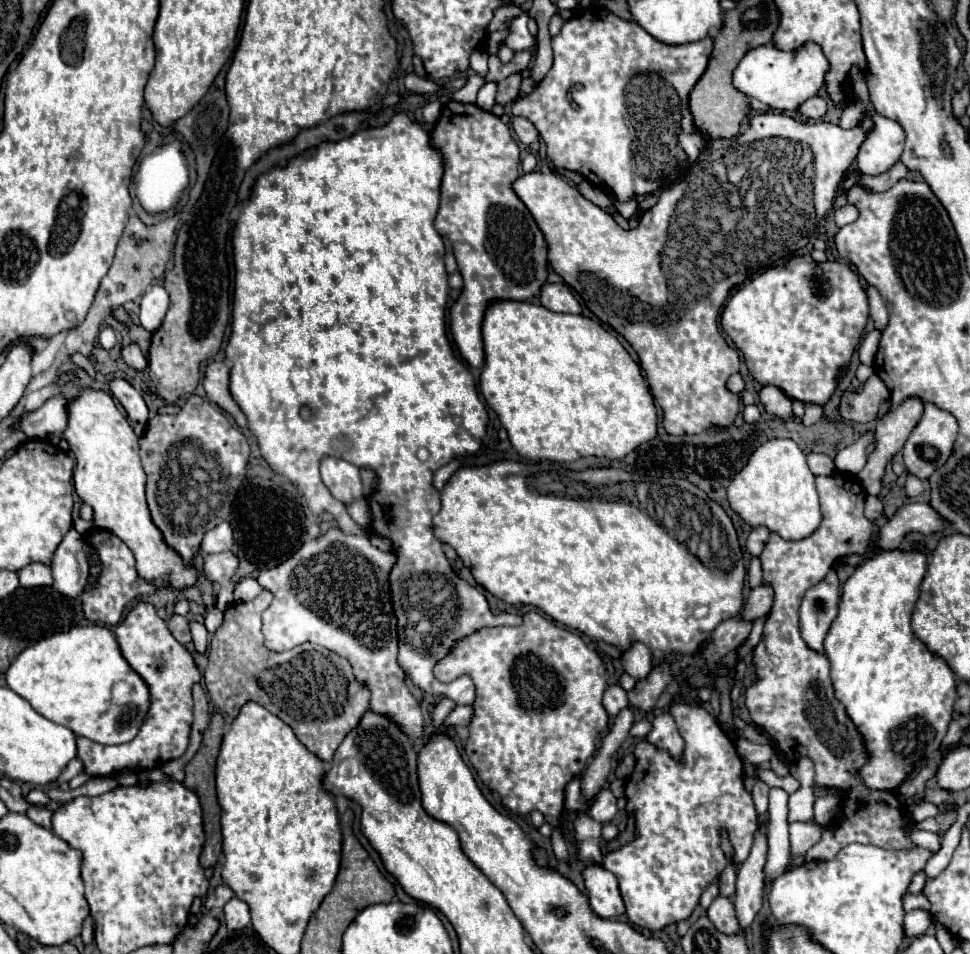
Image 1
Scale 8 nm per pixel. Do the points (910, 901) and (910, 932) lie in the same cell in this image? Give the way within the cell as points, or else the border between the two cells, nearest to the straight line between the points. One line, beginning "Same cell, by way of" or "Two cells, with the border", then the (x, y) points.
Two cells, with the border (906, 913), (920, 909), (930, 911)

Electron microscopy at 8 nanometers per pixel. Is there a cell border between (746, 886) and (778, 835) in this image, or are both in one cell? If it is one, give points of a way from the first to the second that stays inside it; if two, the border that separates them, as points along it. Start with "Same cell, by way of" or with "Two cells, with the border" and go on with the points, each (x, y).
Two cells, with the border (767, 820), (768, 854), (767, 863), (764, 865), (764, 875), (766, 875), (766, 881), (769, 884)

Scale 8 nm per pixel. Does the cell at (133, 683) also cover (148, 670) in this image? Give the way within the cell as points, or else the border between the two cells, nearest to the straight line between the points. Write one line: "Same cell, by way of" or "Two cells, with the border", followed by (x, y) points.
Two cells, with the border (133, 738), (139, 734), (141, 726), (145, 724), (145, 720), (147, 720), (149, 715), (151, 691), (145, 680), (125, 660), (114, 632)

